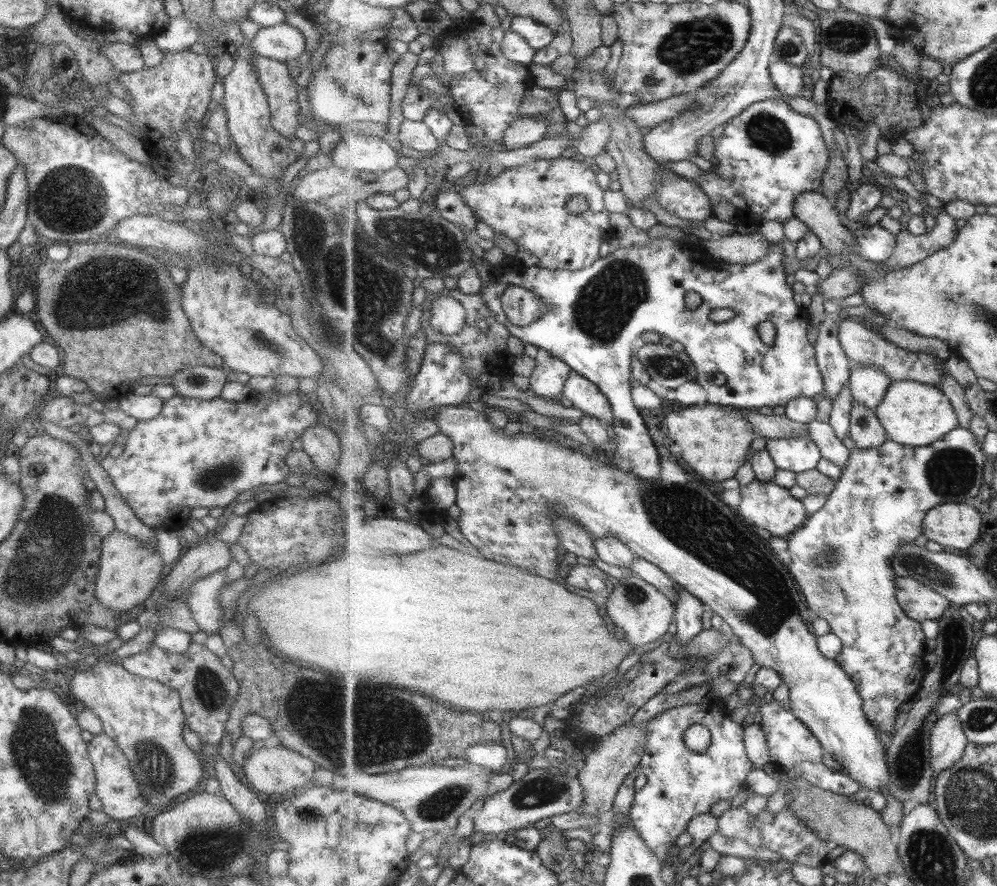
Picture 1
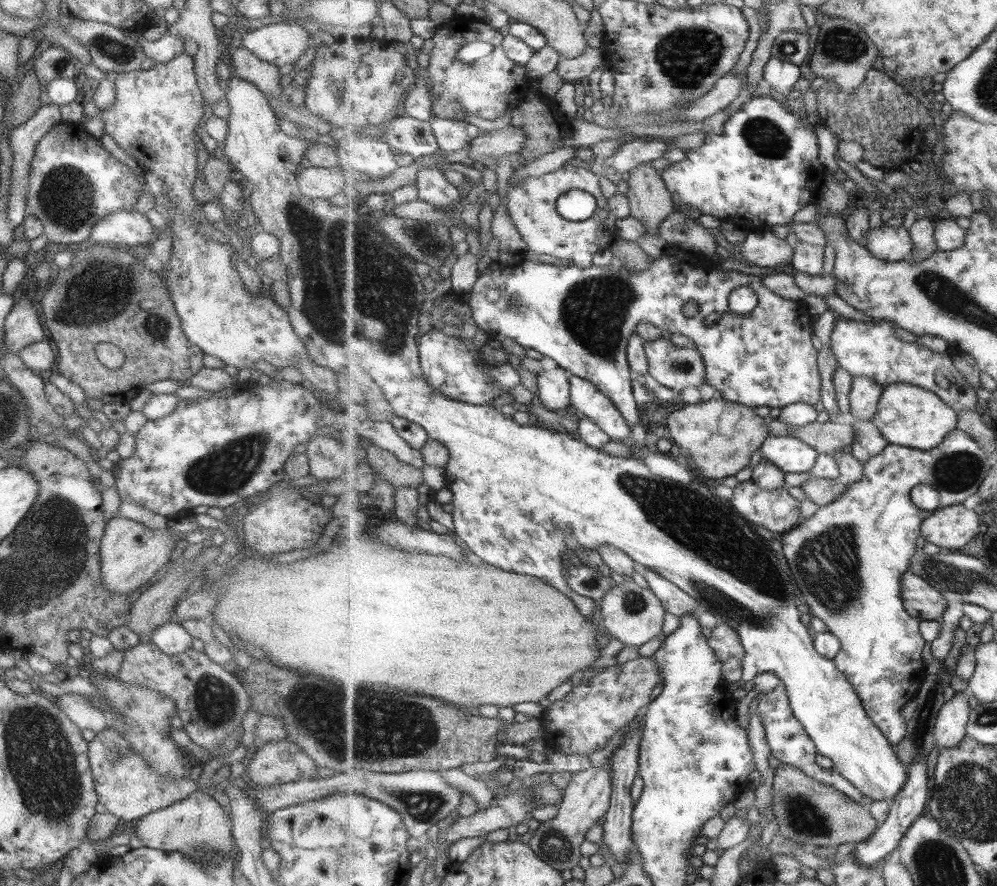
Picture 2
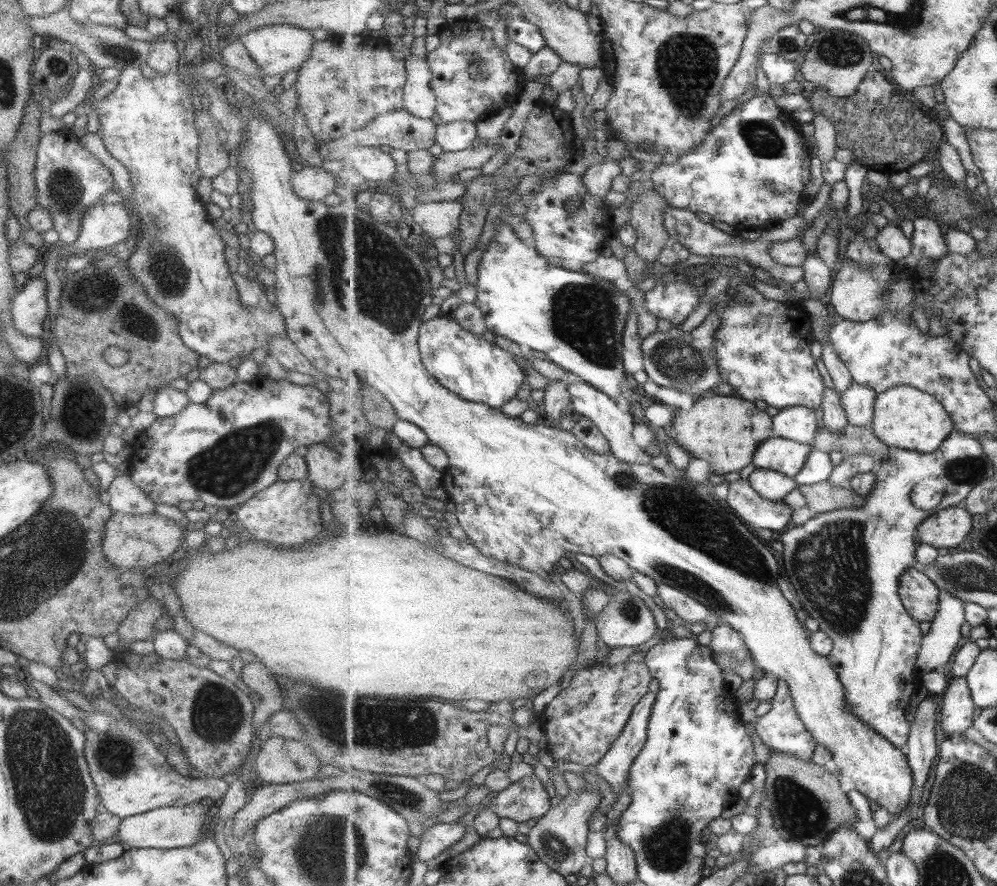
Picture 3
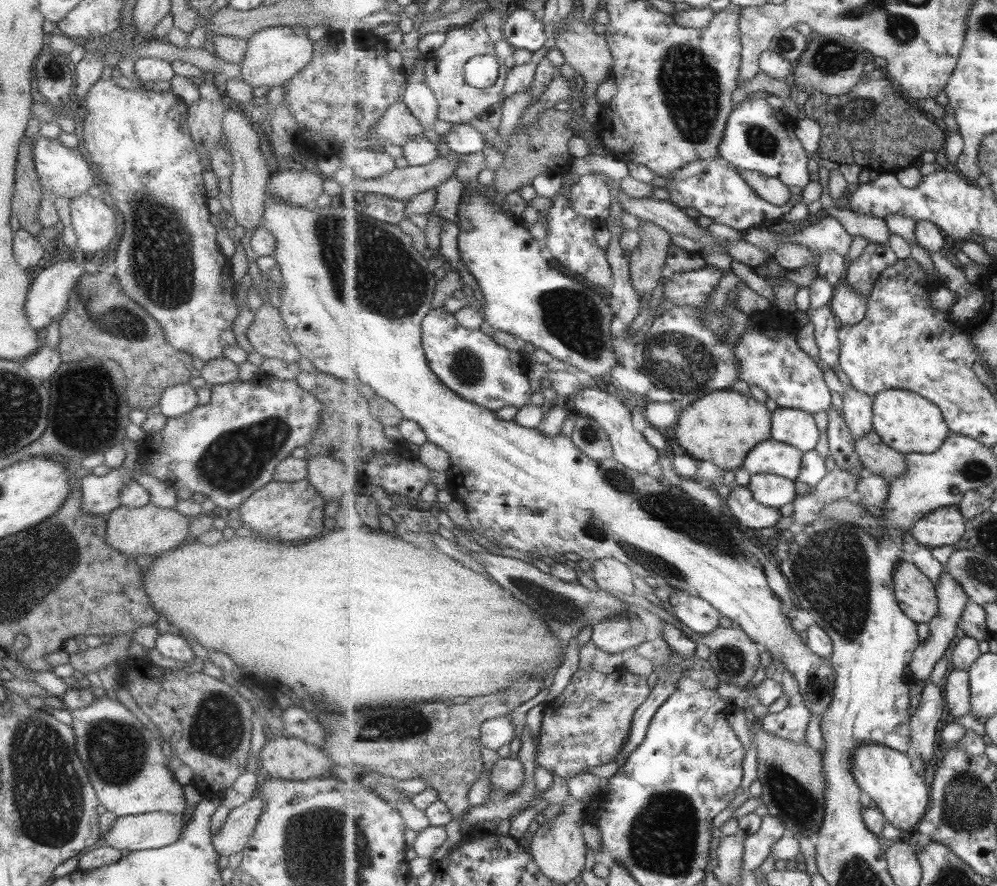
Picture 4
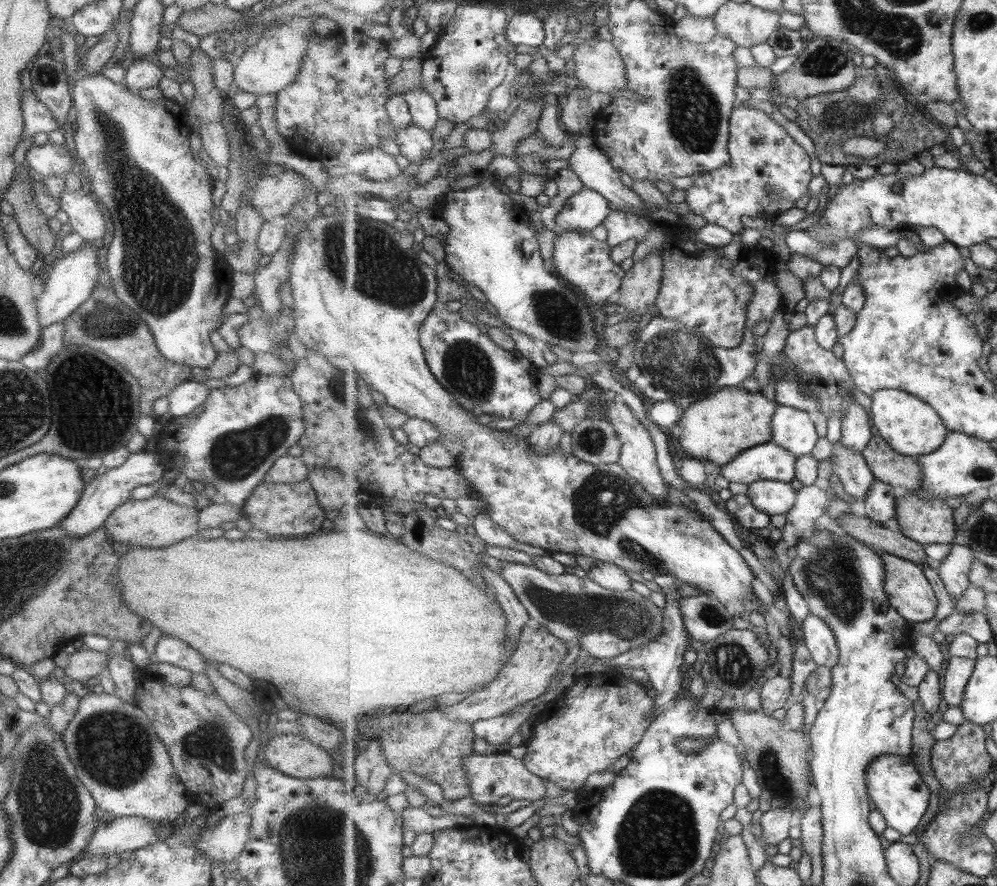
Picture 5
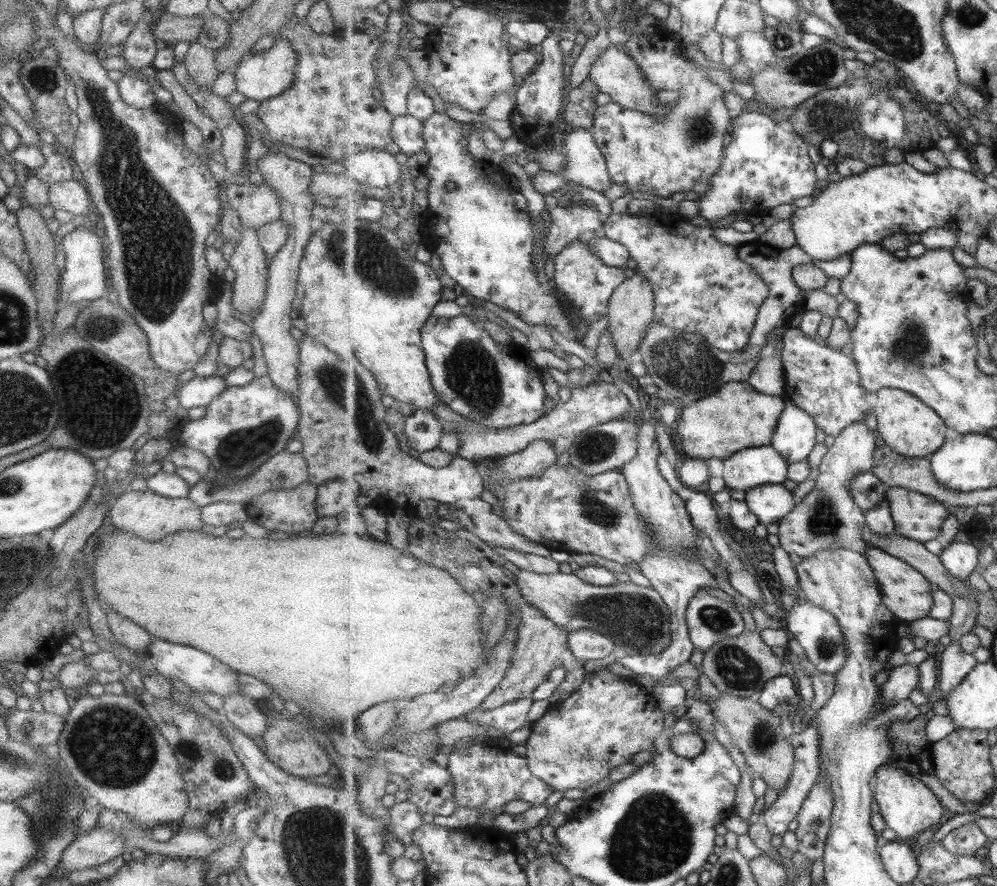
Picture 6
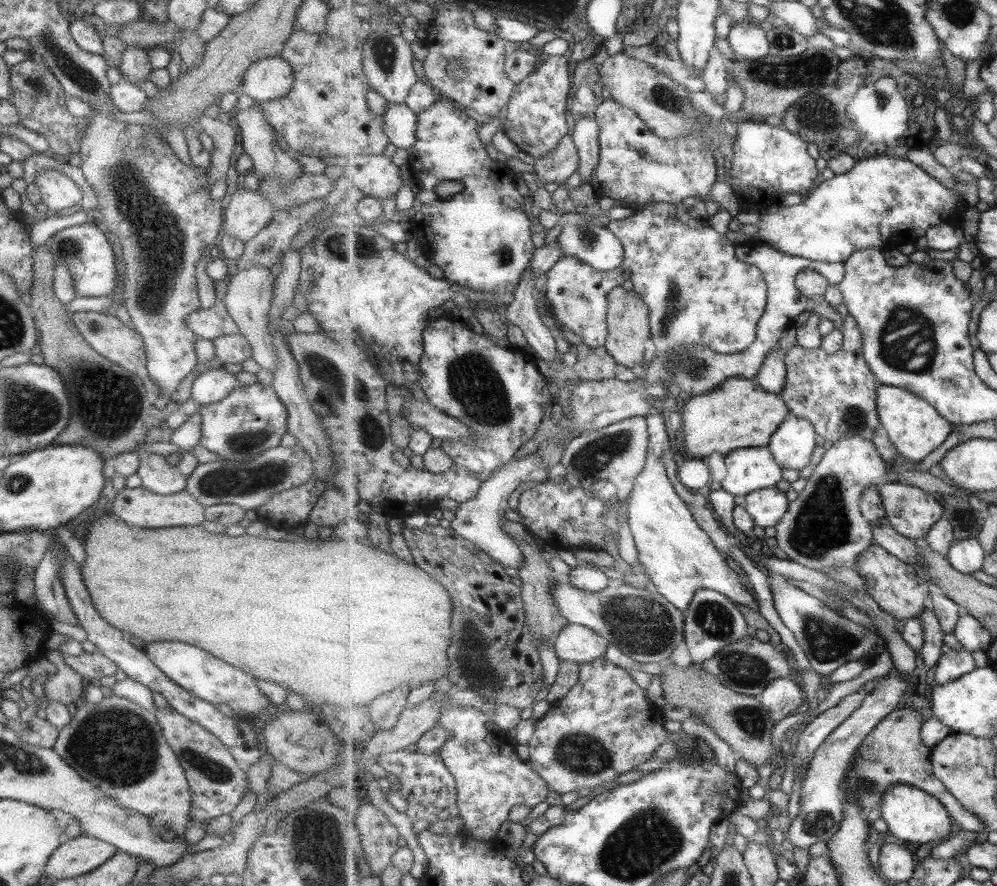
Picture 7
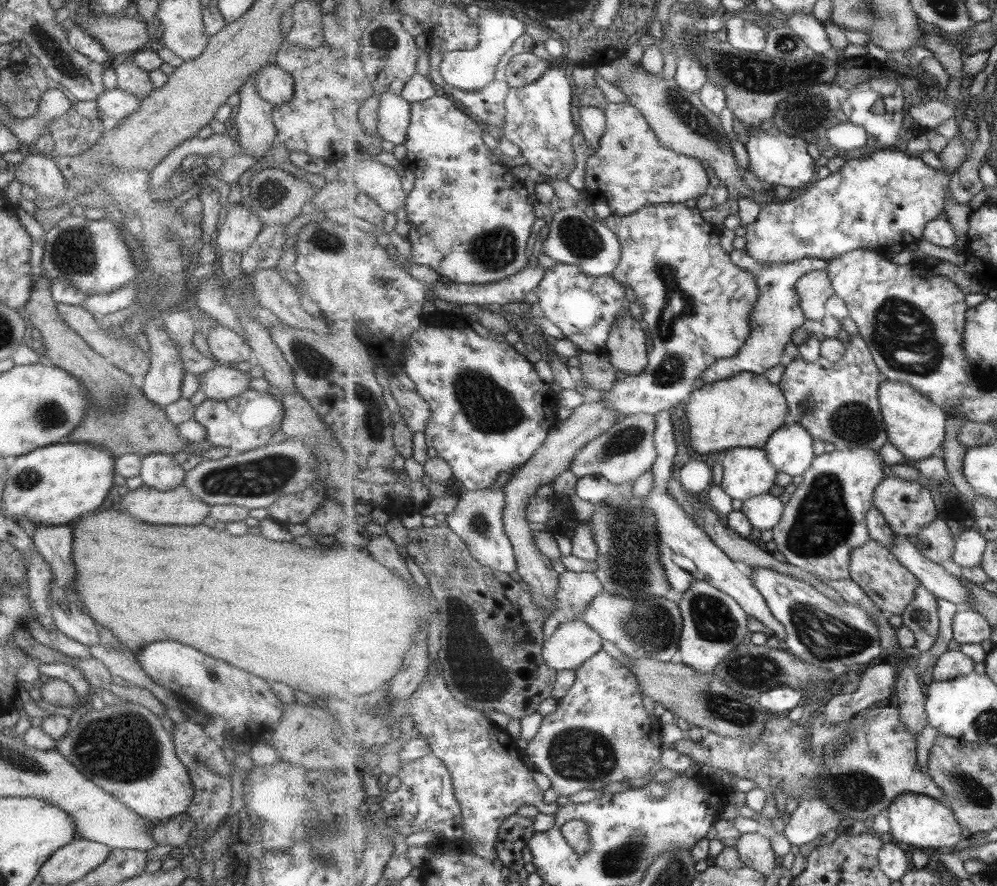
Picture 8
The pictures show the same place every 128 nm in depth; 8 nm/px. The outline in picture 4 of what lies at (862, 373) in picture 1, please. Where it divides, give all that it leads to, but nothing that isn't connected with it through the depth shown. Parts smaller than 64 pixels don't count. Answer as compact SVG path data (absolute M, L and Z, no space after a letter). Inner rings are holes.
M845 388L843 413L855 440L874 430L874 397L853 388Z

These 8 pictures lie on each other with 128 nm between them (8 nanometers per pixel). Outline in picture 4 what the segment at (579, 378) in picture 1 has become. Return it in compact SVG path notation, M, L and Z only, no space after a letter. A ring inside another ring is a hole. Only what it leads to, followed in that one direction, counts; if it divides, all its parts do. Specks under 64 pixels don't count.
M585 387L574 395L573 404L579 412L595 418L608 432L613 444L614 458L624 464L625 468L629 467L639 473L648 473L650 466L655 466L655 462L659 460L659 451L656 447L651 446L647 438L633 426L631 408L625 406L622 399L613 396L609 388Z

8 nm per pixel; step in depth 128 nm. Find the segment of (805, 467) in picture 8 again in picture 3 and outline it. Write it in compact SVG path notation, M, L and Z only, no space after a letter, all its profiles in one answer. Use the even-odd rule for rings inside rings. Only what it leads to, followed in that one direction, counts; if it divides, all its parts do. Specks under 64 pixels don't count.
M793 406L781 409L774 417L774 436L793 439L813 446L819 424L815 409L807 406Z

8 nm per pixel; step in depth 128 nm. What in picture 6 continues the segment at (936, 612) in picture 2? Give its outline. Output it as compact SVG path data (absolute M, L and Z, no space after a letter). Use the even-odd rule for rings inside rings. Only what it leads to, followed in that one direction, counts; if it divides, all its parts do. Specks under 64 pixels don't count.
M868 548L866 557L880 580L881 593L884 596L884 604L896 615L901 622L915 623L917 620L930 617L934 607L935 585L916 567L911 566L896 555L887 554L877 548Z

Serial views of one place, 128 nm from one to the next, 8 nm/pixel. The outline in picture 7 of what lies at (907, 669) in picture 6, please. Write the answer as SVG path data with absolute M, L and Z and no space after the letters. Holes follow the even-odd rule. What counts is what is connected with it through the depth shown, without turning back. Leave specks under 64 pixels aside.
M892 670L887 676L875 682L873 690L865 695L861 706L855 710L816 750L806 779L801 784L800 809L786 833L787 840L797 848L811 848L817 842L830 841L841 829L846 802L845 793L841 784L852 766L856 750L874 732L874 729L889 716L893 710L901 707L903 696L911 692L910 682L901 675L901 672Z

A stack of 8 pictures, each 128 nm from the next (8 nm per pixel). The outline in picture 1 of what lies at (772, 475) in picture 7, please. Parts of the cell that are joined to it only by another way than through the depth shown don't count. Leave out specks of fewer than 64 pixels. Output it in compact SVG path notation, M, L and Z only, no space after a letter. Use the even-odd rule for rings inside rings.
M810 437L768 439L765 447L779 469L797 474L817 469L823 455Z

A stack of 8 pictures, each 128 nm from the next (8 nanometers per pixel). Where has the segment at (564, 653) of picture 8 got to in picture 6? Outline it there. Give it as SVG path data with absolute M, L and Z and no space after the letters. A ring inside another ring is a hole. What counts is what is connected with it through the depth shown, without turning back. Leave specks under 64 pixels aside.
M577 630L569 636L569 647L579 661L599 660L618 652L615 640L599 631Z

